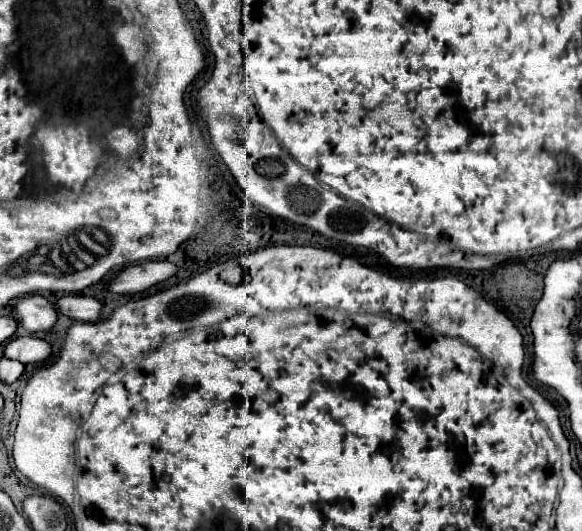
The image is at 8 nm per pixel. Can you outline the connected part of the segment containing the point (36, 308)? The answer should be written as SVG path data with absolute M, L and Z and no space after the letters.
M26 295L16 301L16 313L26 331L48 331L56 323L54 305L40 295Z

